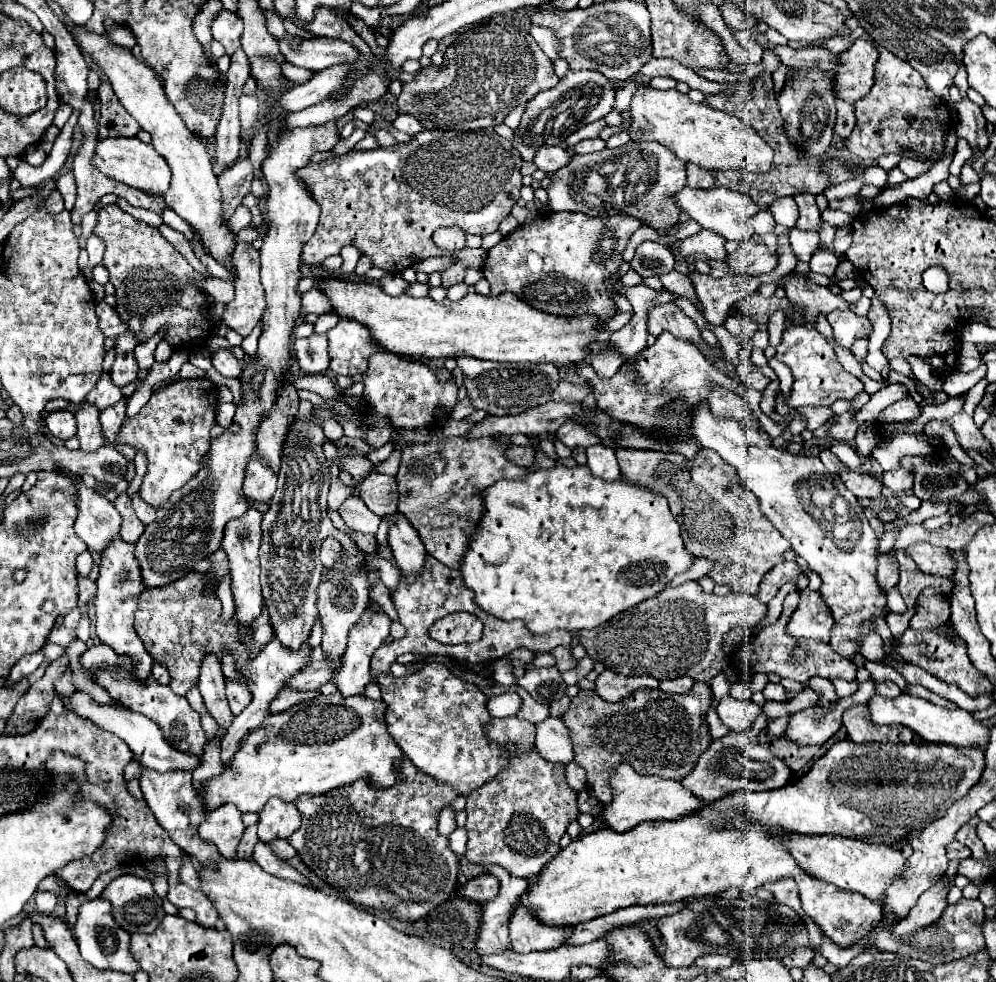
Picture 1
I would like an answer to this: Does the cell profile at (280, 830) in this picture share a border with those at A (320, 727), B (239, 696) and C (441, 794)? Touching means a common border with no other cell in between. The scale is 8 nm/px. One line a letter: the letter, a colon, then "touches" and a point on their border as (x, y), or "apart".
A: touches (278, 798)
B: apart
C: touches (300, 819)

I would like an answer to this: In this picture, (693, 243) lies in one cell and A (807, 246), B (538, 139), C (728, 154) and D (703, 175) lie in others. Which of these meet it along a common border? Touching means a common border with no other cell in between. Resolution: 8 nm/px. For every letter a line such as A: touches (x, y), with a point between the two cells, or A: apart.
A: apart
B: apart
C: apart
D: apart

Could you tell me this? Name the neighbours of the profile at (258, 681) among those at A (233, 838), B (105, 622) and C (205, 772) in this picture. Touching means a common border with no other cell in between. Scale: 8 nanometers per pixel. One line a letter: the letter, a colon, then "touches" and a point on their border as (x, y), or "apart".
A: apart
B: apart
C: touches (220, 746)

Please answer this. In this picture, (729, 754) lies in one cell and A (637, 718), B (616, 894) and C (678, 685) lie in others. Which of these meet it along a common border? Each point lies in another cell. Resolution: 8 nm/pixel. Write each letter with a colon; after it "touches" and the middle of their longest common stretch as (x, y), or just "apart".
A: touches (697, 760)
B: touches (752, 791)
C: apart

